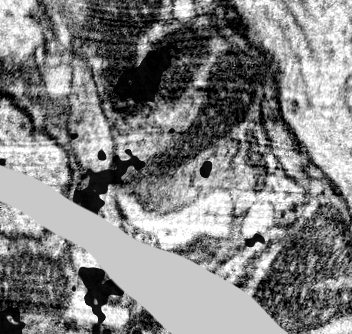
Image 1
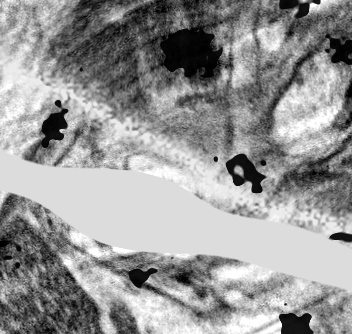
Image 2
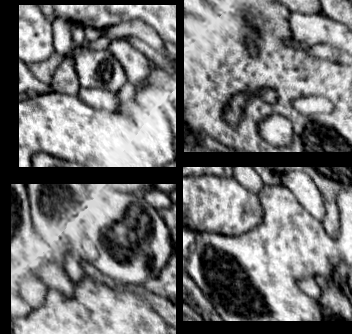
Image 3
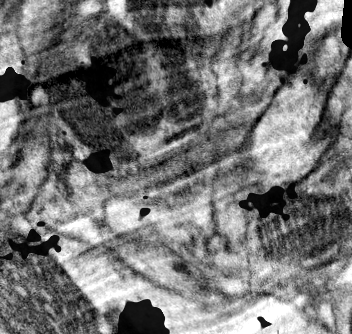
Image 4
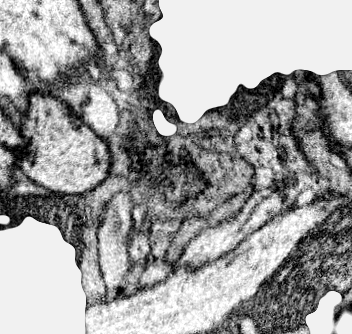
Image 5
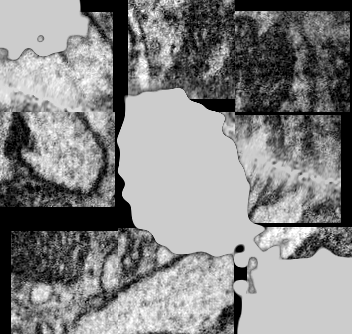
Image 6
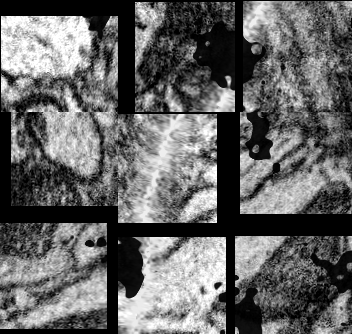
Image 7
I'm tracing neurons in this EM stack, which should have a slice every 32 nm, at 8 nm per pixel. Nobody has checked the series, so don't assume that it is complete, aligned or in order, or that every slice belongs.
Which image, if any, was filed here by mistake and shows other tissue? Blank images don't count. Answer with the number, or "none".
3

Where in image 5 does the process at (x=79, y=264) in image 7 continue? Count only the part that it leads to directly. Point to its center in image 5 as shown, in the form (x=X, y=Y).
(x=115, y=228)

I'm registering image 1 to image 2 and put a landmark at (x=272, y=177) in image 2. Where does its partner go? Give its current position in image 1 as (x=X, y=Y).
(x=59, y=251)

